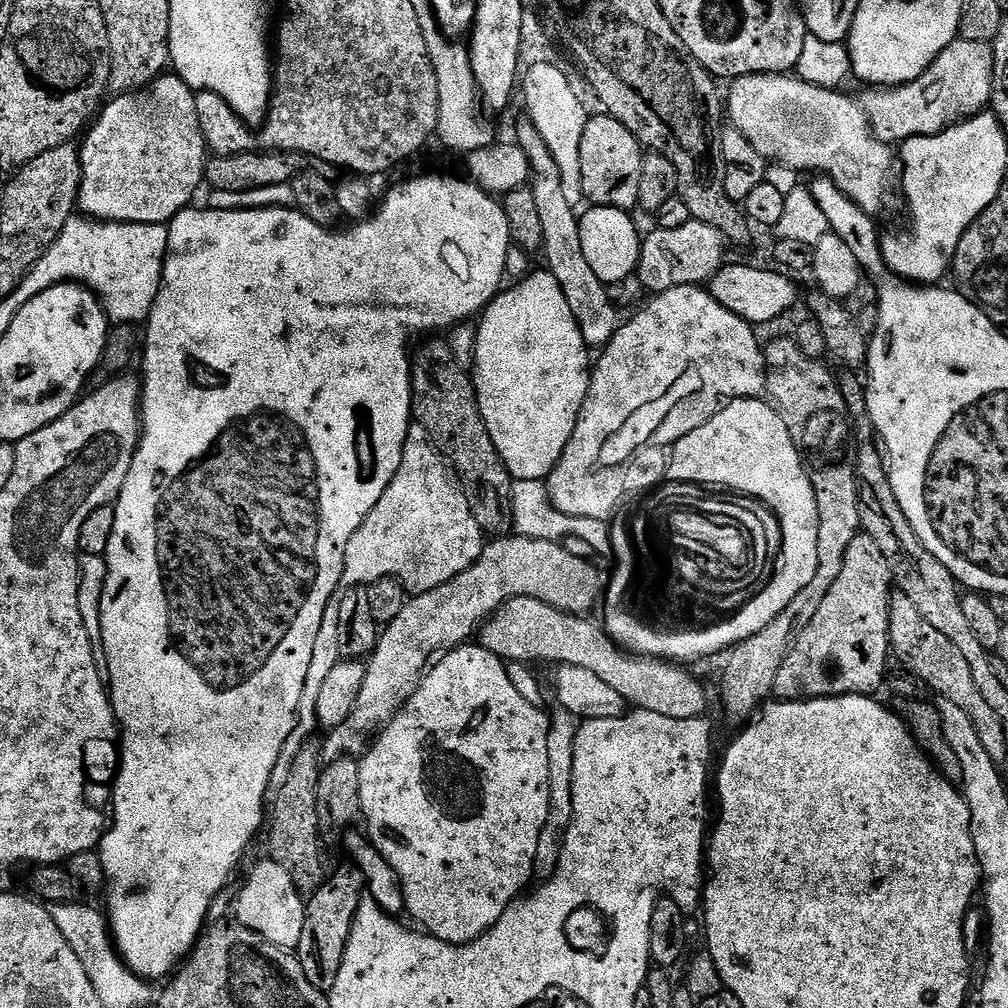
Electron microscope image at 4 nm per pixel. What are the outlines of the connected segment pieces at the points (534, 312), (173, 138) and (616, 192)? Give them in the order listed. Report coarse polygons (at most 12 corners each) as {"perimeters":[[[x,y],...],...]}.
{"perimeters":[[[547,271],[501,291],[474,383],[516,480],[568,449],[590,348]],[[175,74],[103,105],[78,204],[167,225],[210,149]],[[607,114],[580,148],[583,195],[632,210],[645,145]]]}

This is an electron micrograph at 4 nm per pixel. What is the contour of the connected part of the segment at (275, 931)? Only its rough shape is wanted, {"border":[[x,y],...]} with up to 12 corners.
{"border":[[265,858],[234,900],[239,923],[296,950],[305,897]]}

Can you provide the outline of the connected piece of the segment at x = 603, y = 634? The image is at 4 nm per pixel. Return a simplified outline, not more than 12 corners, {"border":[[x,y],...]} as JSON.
{"border":[[513,596],[479,647],[520,666],[582,666],[645,712],[698,720],[687,667],[621,648],[587,615]]}

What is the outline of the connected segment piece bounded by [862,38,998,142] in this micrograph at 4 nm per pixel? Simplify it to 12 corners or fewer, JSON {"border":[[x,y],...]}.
{"border":[[957,38],[918,79],[869,87],[885,142],[936,136],[993,103],[991,43]]}

